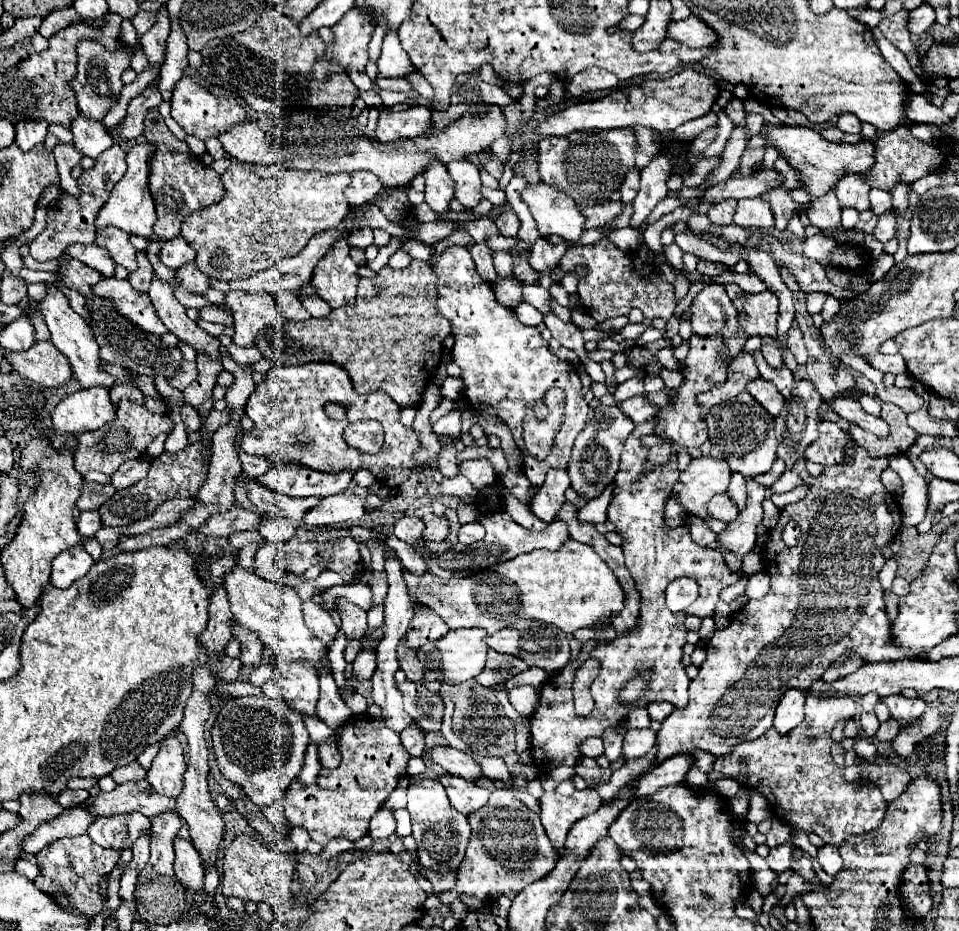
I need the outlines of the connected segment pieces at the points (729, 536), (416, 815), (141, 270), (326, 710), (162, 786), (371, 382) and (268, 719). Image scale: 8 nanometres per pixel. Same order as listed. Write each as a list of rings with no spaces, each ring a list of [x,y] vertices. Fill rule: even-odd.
[[[754,476],[746,478],[746,494],[748,504],[740,510],[738,518],[728,524],[728,528],[718,536],[718,546],[730,550],[734,554],[748,554],[756,544],[756,526],[762,520],[762,500],[766,496],[766,488],[754,480]]]
[[[426,779],[418,784],[408,786],[408,812],[412,818],[412,836],[418,844],[418,860],[424,868],[438,868],[438,872],[448,872],[450,868],[458,868],[464,856],[470,824],[468,818],[454,810],[448,802],[446,790],[440,782]]]
[[[138,252],[138,270],[130,274],[128,280],[138,292],[148,292],[150,282],[152,282],[152,266],[146,258],[146,252]]]
[[[332,670],[330,672],[318,672],[320,678],[320,698],[318,698],[318,716],[336,730],[338,724],[346,722],[352,716],[352,710],[344,704],[340,698],[338,686],[334,682]]]
[[[168,736],[160,742],[160,750],[146,778],[156,792],[176,798],[182,790],[184,770],[186,770],[186,760],[182,754],[180,740],[176,736]]]
[[[412,260],[404,270],[392,270],[384,266],[380,270],[380,290],[376,290],[376,278],[362,278],[358,284],[358,294],[354,304],[346,308],[336,308],[326,318],[310,318],[302,322],[264,328],[256,336],[256,346],[264,358],[278,366],[294,366],[304,362],[330,360],[348,370],[354,390],[358,394],[368,394],[374,390],[388,392],[402,408],[414,406],[422,400],[428,380],[436,374],[442,356],[442,340],[450,334],[450,322],[436,310],[436,278],[428,262]]]
[[[260,694],[230,698],[218,712],[212,728],[212,742],[220,772],[230,782],[242,786],[258,808],[264,808],[270,802],[268,790],[272,790],[276,780],[286,780],[288,788],[288,784],[300,774],[310,738],[298,712],[286,708],[284,700],[272,700],[266,694]]]

